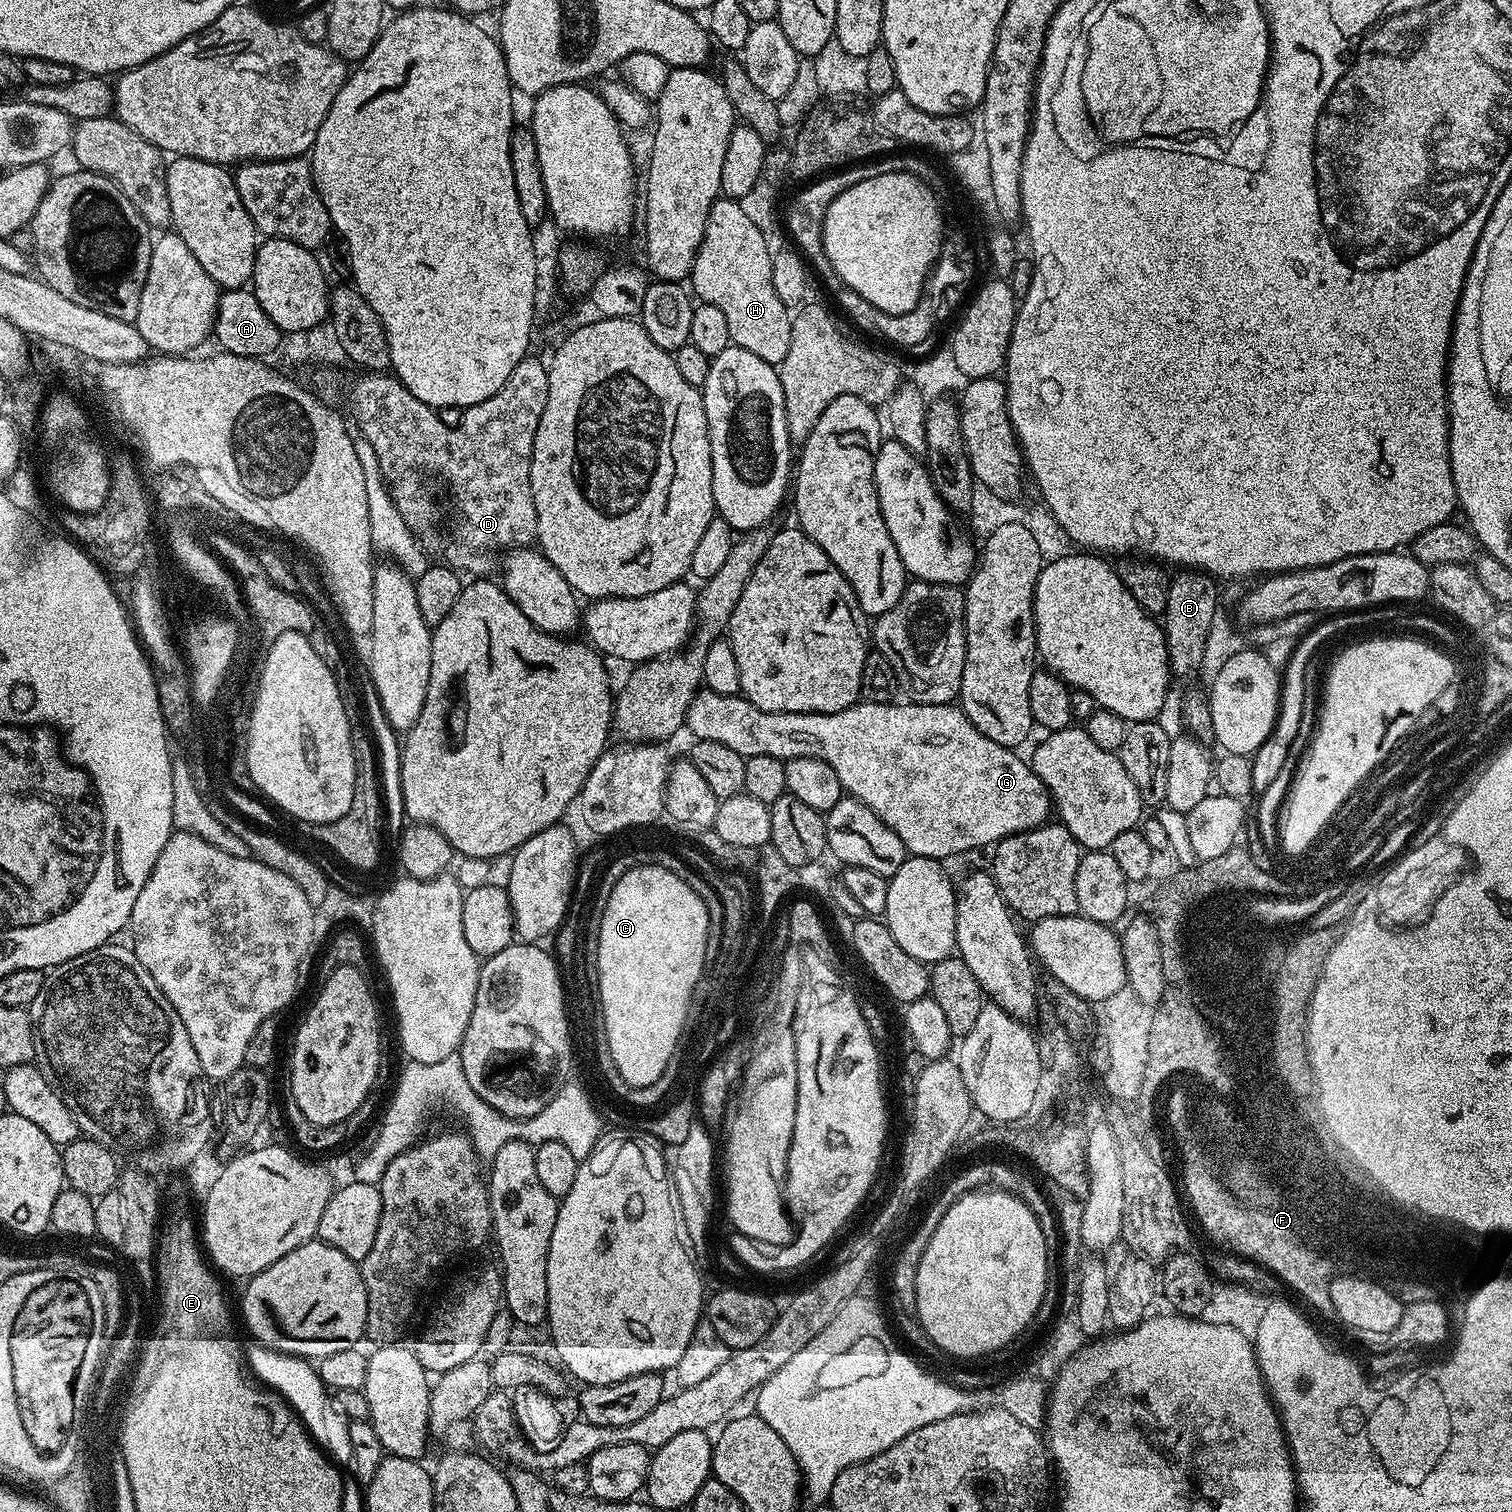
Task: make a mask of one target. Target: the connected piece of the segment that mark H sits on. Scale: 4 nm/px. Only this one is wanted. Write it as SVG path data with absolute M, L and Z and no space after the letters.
M721 198L714 202L702 246L698 246L692 263L690 288L699 303L722 310L735 347L750 350L750 354L758 354L762 362L773 366L784 361L790 351L790 309L774 290L770 253L763 233L750 222L739 200Z

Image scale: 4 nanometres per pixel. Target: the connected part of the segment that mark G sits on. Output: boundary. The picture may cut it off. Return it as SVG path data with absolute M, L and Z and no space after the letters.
M701 690L697 692L688 708L686 728L687 731L693 732L693 737L696 740L722 742L722 746L730 746L730 750L738 750L738 754L745 758L769 756L782 761L793 760L794 758L818 758L822 762L826 762L826 766L830 766L830 770L834 770L834 774L838 774L838 782L842 782L845 793L851 799L860 800L870 810L874 810L874 814L878 814L878 818L882 818L882 822L886 822L886 826L890 826L890 830L894 830L898 834L898 838L902 838L905 849L914 856L925 856L931 860L944 862L949 858L961 855L963 852L975 853L979 850L978 848L984 848L987 844L995 846L1000 841L1005 840L1007 836L1013 836L1031 828L1038 828L1049 819L1054 808L1052 798L1048 794L1047 786L1038 778L1038 774L1032 772L1031 763L1025 757L1023 760L1022 757L1015 756L1017 753L1013 749L1003 748L998 742L990 742L990 738L986 738L986 734L982 734L982 730L978 730L974 726L974 722L970 722L970 718L965 714L963 708L955 703L896 703L865 704L857 702L851 704L849 708L843 708L837 712L767 712L745 700L743 695L719 696L713 692Z

